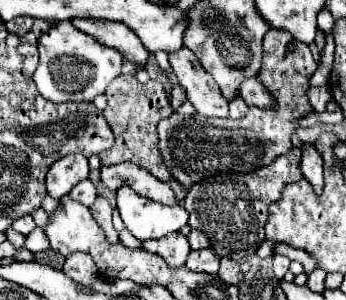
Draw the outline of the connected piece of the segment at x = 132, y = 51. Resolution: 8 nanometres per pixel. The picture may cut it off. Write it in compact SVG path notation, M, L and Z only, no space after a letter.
M74 18L72 22L78 30L98 38L106 46L114 46L126 60L138 64L138 70L144 68L150 52L144 48L142 42L120 22L98 22L96 18Z

